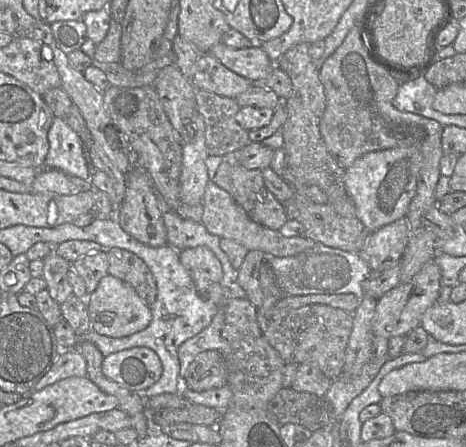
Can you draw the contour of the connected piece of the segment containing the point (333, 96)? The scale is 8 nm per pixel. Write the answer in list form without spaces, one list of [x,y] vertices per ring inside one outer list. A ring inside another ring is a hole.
[[[358,26],[353,27],[336,51],[324,60],[319,68],[319,74],[326,96],[326,108],[320,121],[320,132],[329,153],[342,167],[349,168],[358,158],[373,151],[397,147],[414,147],[419,150],[421,170],[417,189],[405,216],[410,231],[416,231],[422,226],[424,213],[436,204],[435,189],[441,176],[440,160],[444,154],[441,143],[444,127],[436,120],[395,108],[393,101],[400,83],[394,77],[395,74],[385,69],[372,56],[365,39],[360,39]]]

